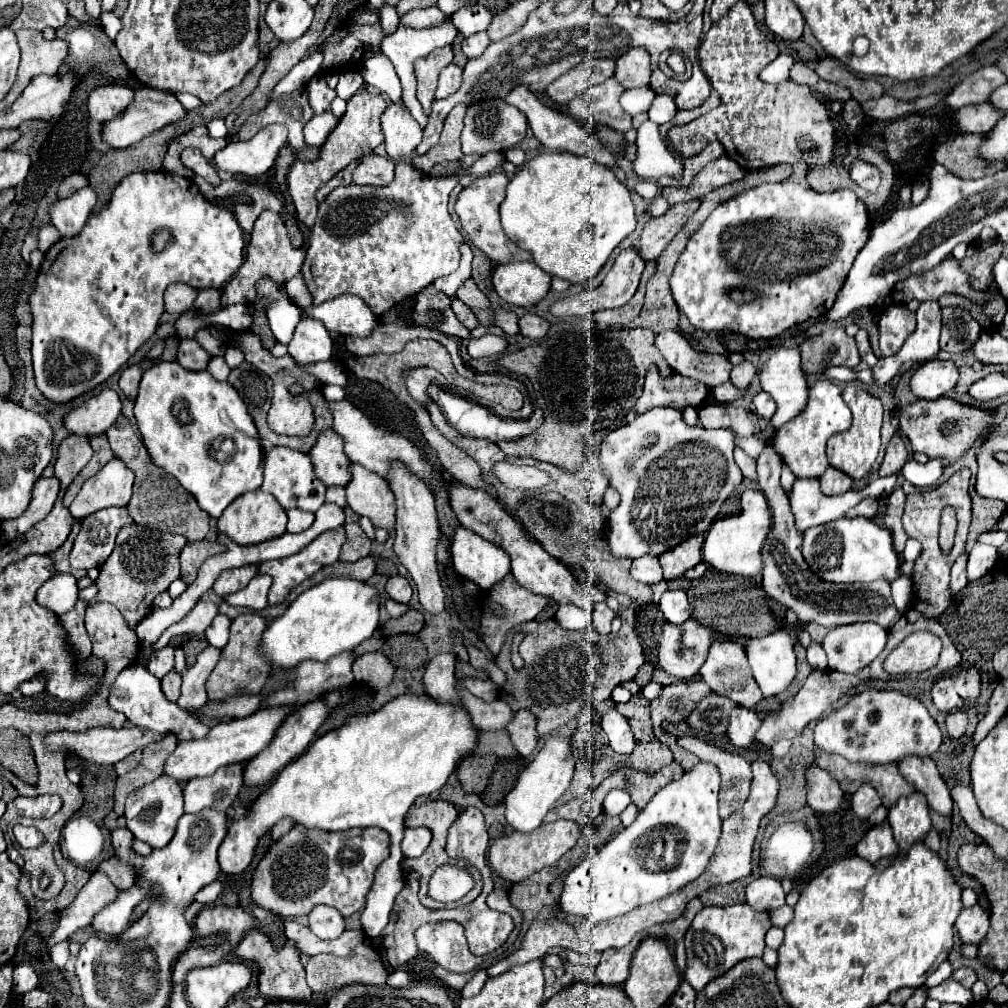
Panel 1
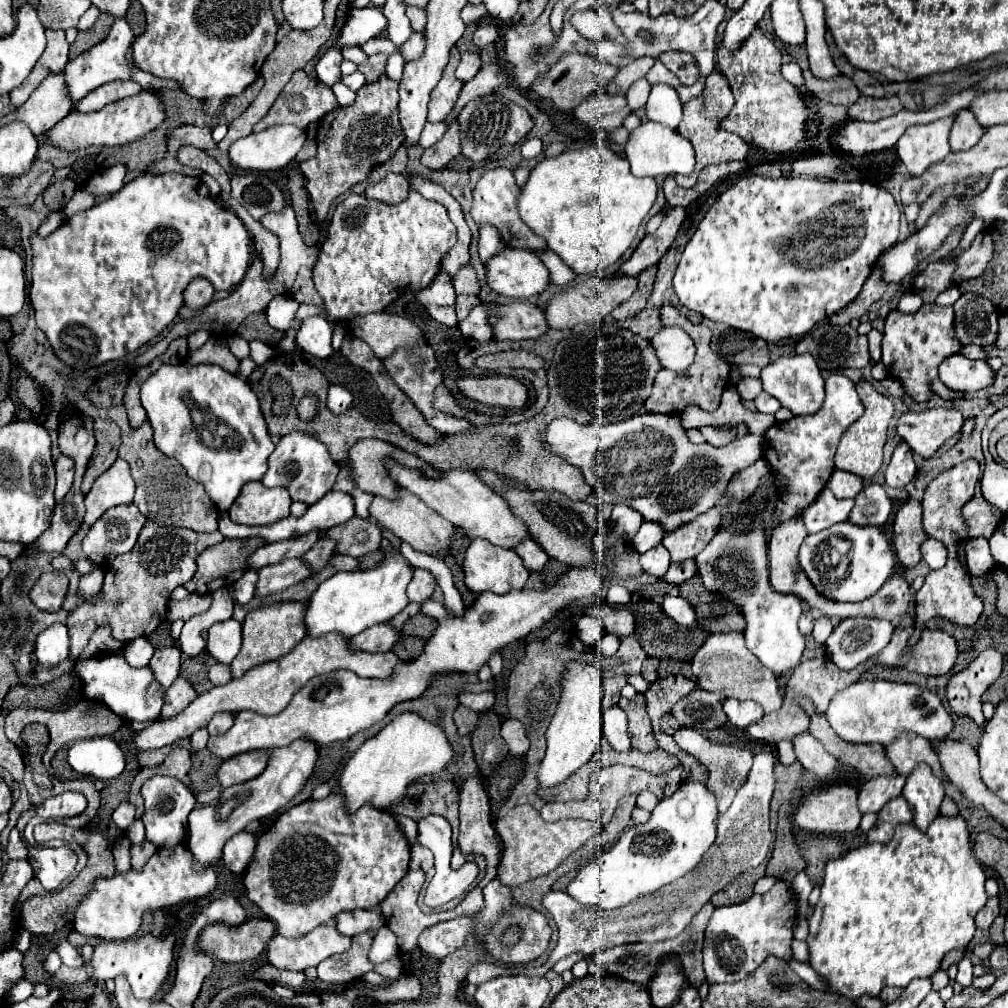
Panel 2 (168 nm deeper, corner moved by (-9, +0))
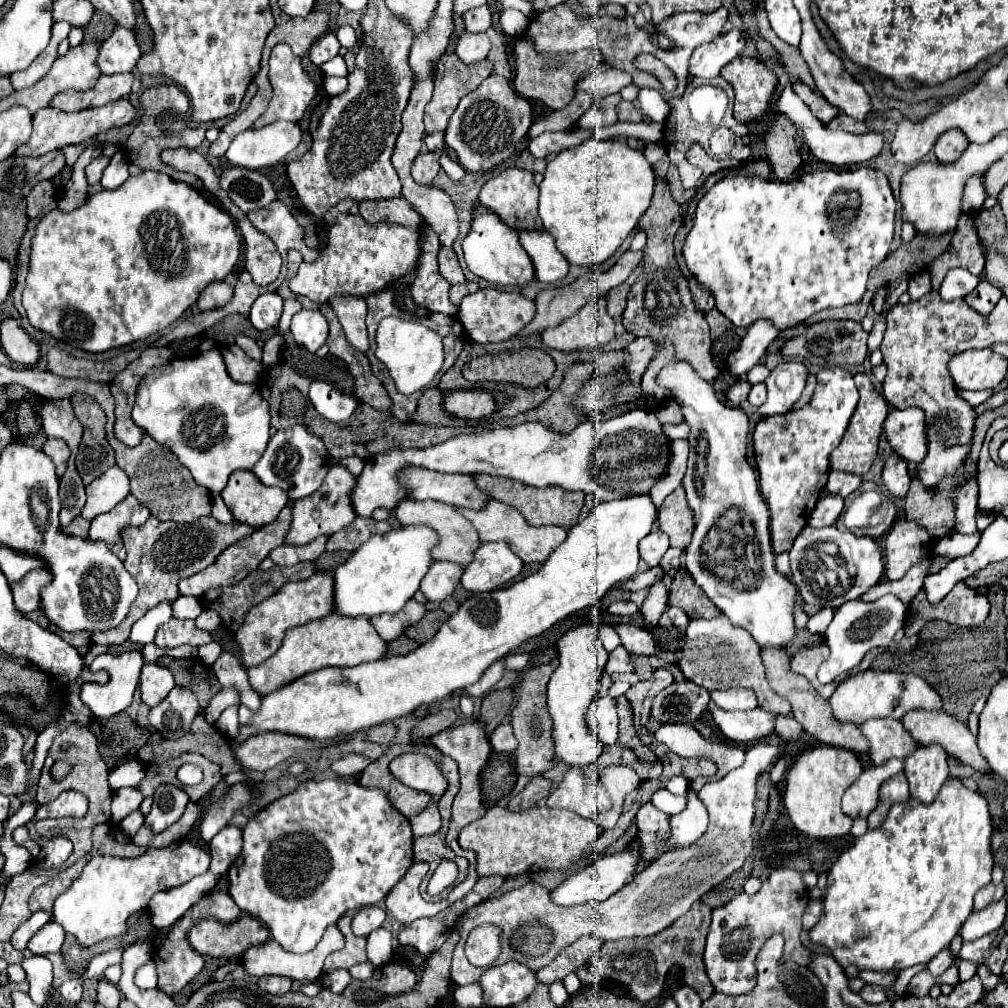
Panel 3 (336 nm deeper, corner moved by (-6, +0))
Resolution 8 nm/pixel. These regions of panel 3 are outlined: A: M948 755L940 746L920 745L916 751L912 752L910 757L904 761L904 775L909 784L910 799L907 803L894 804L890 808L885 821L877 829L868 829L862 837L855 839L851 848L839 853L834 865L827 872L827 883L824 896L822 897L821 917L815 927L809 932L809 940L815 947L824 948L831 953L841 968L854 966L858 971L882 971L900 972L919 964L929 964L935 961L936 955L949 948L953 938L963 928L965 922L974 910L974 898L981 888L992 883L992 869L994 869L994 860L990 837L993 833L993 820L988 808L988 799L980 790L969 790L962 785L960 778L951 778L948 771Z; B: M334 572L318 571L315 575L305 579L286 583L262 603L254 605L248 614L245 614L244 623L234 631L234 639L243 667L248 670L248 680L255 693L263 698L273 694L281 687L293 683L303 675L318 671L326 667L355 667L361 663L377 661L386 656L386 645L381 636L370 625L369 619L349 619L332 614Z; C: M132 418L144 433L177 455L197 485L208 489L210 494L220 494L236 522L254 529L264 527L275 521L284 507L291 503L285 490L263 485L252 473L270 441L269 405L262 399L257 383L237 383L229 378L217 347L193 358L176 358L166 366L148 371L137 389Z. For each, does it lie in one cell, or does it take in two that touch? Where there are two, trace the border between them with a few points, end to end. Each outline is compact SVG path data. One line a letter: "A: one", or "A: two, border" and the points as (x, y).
A: two, border (950, 778), (940, 787), (934, 799), (927, 804), (921, 803), (915, 798), (910, 798)
B: two, border (331, 614), (289, 628), (285, 632), (278, 648), (263, 661), (248, 670)
C: two, border (251, 470), (235, 470), (228, 477), (226, 485), (220, 493)

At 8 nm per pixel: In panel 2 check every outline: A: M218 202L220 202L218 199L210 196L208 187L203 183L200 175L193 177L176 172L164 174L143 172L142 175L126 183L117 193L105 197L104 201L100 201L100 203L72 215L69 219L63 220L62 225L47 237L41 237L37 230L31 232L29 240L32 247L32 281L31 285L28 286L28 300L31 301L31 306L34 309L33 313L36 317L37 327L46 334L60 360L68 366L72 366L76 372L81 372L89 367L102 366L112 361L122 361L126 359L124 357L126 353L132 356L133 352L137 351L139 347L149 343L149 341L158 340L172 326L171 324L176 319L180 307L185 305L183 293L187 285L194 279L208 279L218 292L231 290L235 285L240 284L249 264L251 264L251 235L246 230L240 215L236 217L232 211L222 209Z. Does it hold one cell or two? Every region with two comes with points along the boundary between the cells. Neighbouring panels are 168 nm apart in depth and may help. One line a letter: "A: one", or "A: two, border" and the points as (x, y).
A: one

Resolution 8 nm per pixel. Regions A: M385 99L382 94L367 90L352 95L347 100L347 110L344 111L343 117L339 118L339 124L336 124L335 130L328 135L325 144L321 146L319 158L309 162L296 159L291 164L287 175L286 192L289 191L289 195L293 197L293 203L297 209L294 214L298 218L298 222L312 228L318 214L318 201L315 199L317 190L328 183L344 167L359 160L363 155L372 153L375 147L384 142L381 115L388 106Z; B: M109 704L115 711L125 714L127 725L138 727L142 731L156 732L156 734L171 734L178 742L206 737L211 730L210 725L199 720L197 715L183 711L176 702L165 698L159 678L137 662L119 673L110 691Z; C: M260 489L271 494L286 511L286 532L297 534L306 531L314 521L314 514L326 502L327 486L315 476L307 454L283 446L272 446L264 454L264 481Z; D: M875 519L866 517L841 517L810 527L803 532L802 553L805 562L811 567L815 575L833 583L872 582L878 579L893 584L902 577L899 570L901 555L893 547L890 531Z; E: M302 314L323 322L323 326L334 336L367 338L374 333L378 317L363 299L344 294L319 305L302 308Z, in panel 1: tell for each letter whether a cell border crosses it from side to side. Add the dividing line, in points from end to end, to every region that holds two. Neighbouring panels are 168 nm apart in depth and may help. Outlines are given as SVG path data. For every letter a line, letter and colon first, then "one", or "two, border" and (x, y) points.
A: one
B: one
C: two, border (286, 512), (291, 509), (300, 509), (313, 514)
D: one
E: one

